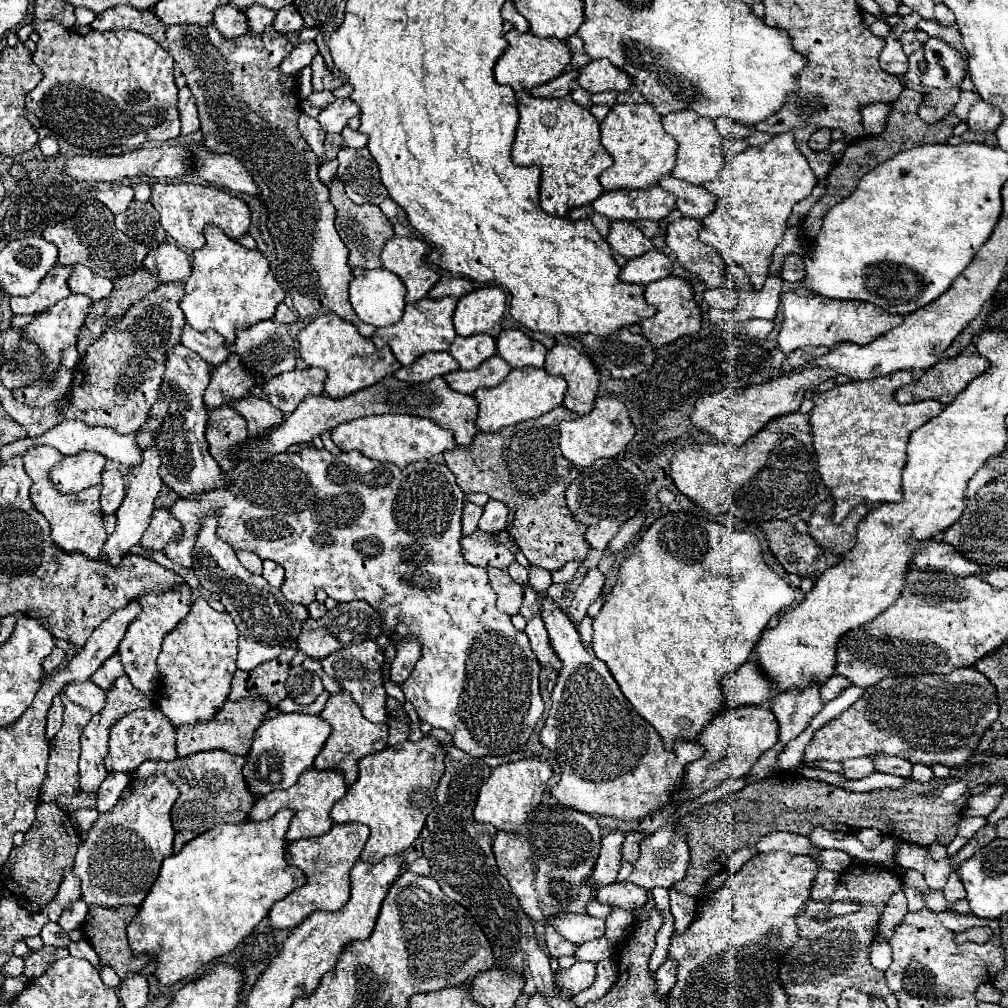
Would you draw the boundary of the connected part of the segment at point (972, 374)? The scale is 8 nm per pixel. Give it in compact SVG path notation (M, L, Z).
M960 354L958 358L938 362L924 376L920 376L914 384L896 390L896 402L910 404L910 402L920 402L920 400L938 400L942 404L950 404L974 378L984 374L988 370L988 366L990 366L988 360L982 358L980 354Z

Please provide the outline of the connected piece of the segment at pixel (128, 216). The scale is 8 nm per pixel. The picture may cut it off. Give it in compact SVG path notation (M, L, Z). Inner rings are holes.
M132 200L128 210L114 218L114 224L132 240L148 246L160 246L166 242L166 232L158 222L158 212L150 206L150 202Z

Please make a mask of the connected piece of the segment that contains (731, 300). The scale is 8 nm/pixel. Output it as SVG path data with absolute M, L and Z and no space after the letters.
M716 288L716 290L706 290L704 300L708 302L710 308L730 310L730 308L734 308L734 304L738 300L738 294L736 294L734 288Z

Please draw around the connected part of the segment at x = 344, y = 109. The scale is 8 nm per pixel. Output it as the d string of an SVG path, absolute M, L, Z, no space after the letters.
M336 100L334 104L330 104L328 108L324 108L320 114L318 114L318 122L320 122L320 128L324 132L332 132L332 134L340 134L342 128L348 124L348 120L352 116L360 114L360 108L350 100Z

